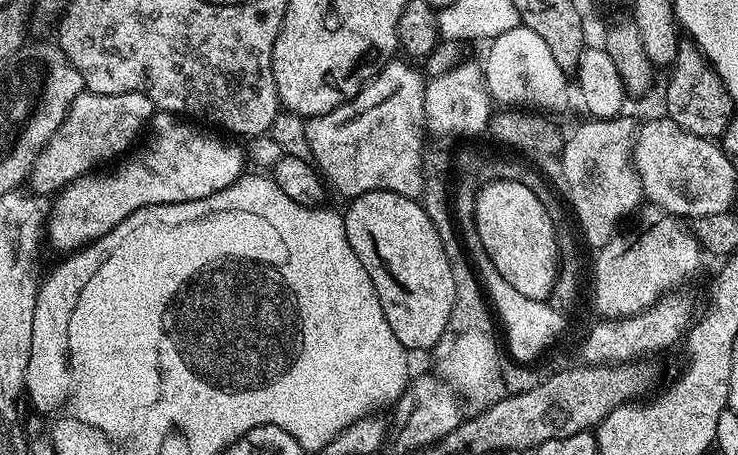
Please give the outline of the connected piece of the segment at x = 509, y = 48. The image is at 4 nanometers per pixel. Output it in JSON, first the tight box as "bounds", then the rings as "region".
{"bounds":[482,25,570,114],"region":[[[520,25],[496,36],[491,44],[482,67],[488,93],[495,103],[550,114],[567,108],[570,102],[568,74],[558,66],[551,51],[547,49],[546,42],[534,30]]]}

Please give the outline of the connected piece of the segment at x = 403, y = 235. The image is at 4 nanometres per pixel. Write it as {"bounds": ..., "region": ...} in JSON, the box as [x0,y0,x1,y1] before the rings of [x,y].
{"bounds":[342,190,454,350],"region":[[[374,190],[351,197],[347,204],[348,209],[342,212],[346,238],[370,274],[394,338],[409,350],[435,349],[454,310],[454,274],[446,250],[442,250],[442,238],[438,238],[423,203],[410,196]]]}

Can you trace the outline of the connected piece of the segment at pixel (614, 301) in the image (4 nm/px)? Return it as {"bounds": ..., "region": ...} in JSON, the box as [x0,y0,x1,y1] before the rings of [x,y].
{"bounds":[592,214,702,320],"region":[[[667,214],[659,217],[629,248],[621,250],[617,256],[604,256],[596,264],[596,277],[592,280],[592,300],[596,303],[599,314],[606,320],[625,320],[628,316],[637,316],[649,308],[655,307],[675,288],[680,288],[700,268],[702,245],[696,238],[696,233],[688,228],[679,216]]]}

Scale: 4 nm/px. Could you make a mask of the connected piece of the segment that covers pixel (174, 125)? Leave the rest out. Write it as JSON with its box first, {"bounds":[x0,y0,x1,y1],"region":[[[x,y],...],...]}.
{"bounds":[46,111,246,248],"region":[[[157,111],[150,121],[152,137],[148,145],[141,152],[133,151],[132,160],[120,162],[125,164],[117,163],[116,172],[108,172],[105,176],[79,176],[59,193],[58,204],[53,205],[46,226],[50,240],[60,248],[84,246],[114,230],[114,226],[139,208],[210,198],[210,194],[218,194],[218,190],[226,190],[235,184],[246,172],[245,149],[231,144],[236,142],[215,131],[195,126],[200,127],[177,118],[171,112]]]}

